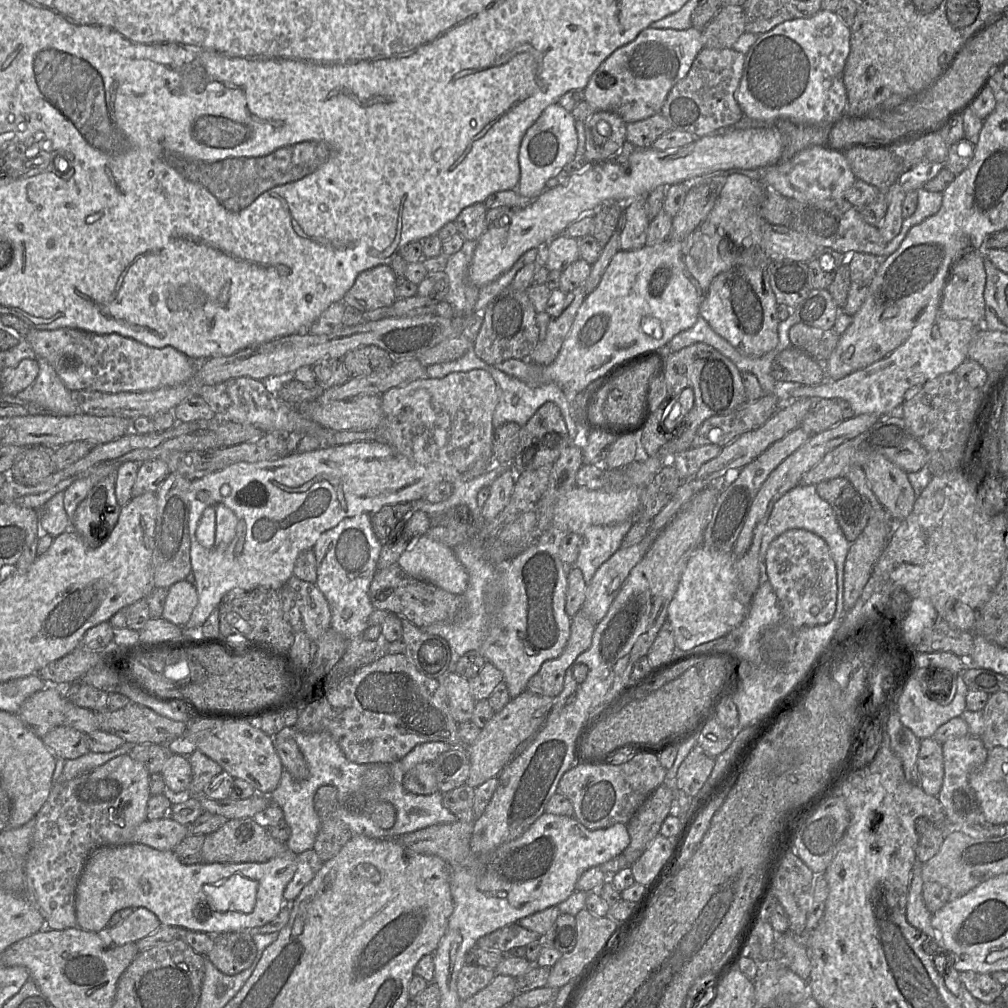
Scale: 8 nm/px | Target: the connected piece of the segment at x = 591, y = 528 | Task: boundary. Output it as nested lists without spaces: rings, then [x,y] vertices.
[[[634,520],[614,525],[589,525],[576,531],[582,536],[582,545],[574,566],[581,570],[586,585],[598,568],[622,546]]]

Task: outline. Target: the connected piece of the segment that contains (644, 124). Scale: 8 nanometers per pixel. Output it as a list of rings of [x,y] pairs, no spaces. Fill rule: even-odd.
[[[657,113],[646,119],[627,123],[626,141],[636,148],[652,148],[652,144],[669,130],[670,123],[661,113]]]

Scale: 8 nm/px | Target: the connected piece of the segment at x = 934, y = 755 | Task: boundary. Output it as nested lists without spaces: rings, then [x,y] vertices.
[[[933,738],[920,741],[917,758],[917,772],[923,791],[937,796],[943,781],[943,753],[942,745]]]

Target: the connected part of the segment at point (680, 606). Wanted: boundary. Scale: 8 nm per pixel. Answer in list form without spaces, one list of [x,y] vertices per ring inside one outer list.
[[[699,546],[689,558],[667,609],[676,648],[689,651],[724,636],[744,621],[748,607],[736,598],[737,572],[732,552]]]

